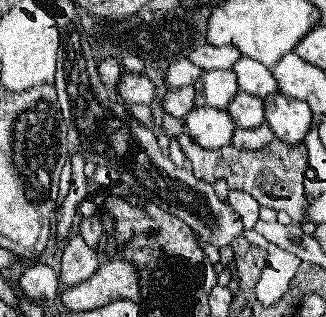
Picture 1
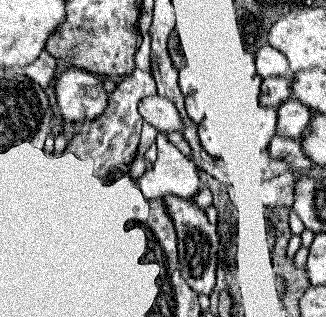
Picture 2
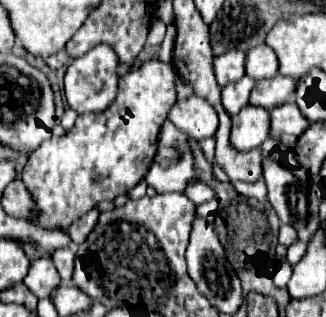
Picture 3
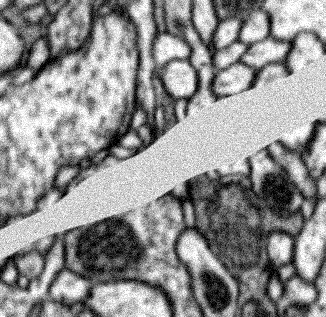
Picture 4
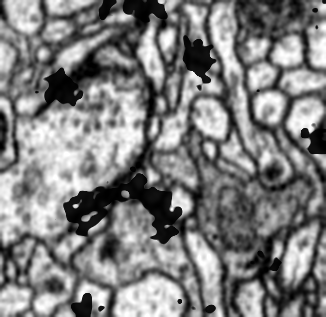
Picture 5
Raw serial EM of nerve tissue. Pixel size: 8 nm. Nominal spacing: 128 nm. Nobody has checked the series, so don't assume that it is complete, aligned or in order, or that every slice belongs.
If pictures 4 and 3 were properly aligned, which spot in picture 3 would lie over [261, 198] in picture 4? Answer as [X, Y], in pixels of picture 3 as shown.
[272, 201]

